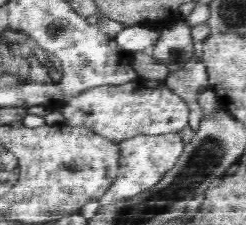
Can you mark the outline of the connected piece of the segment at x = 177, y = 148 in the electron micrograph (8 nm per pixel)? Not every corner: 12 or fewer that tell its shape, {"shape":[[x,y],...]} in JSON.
{"shape":[[179,133],[118,142],[120,165],[98,200],[110,205],[155,186],[184,151]]}

